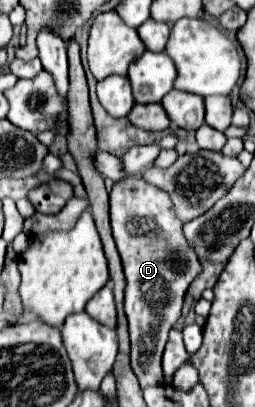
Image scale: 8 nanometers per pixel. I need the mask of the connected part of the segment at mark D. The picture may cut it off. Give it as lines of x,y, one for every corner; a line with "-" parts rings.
125,178
113,184
109,204
113,238
127,278
125,314
131,334
131,366
141,386
155,386
163,382
161,356
167,334
181,316
183,296
201,264
193,248
183,240
183,222
175,220
173,204
163,190
141,178

